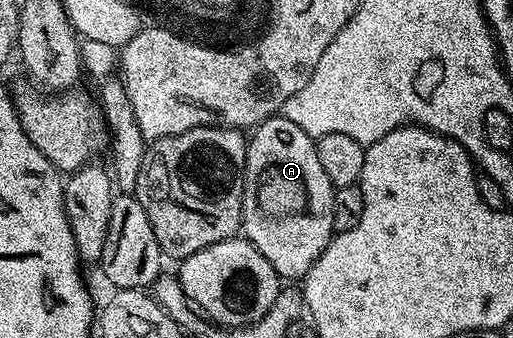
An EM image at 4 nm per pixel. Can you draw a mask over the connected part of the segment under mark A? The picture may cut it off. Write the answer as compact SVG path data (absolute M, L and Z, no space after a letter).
M281 113L265 119L253 128L246 144L246 180L242 194L241 230L252 246L262 254L283 279L301 281L308 269L324 253L332 236L332 197L334 187L328 181L328 173L320 166L318 144L315 136L304 133L300 125L292 125Z

